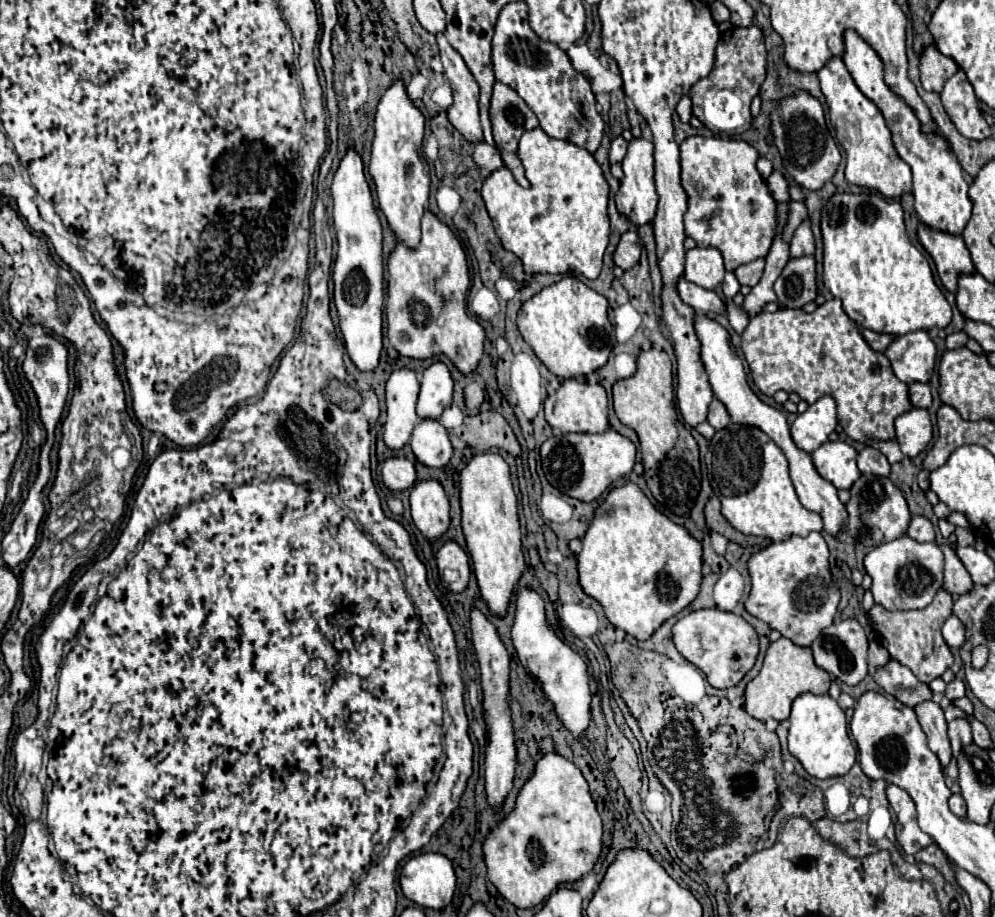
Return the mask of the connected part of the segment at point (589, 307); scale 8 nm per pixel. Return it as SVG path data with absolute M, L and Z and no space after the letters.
M564 276L560 282L542 288L536 296L526 300L518 312L518 330L524 342L534 350L534 354L542 360L542 364L556 374L558 378L576 378L592 374L594 370L602 368L608 362L612 348L616 346L614 326L608 320L608 300L598 292L590 290L582 280L576 276Z

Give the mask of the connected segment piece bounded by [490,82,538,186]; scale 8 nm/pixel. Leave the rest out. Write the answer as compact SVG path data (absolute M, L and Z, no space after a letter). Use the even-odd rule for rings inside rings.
M496 82L496 90L490 102L490 120L494 128L494 140L504 160L504 166L512 170L518 184L528 186L522 162L518 160L518 140L522 132L538 128L538 118L516 94L516 90L502 82Z

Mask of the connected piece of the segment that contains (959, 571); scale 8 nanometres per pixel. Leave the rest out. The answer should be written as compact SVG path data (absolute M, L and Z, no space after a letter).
M940 544L944 552L944 588L952 594L962 594L972 588L972 578L964 564L958 560L956 550L948 544Z

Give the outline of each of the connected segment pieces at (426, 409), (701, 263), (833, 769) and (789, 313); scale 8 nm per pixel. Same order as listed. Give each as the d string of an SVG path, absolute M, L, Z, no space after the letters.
M444 362L430 364L422 374L422 386L416 412L420 418L440 418L444 408L452 402L452 372Z
M692 248L692 250L688 250L684 278L706 288L706 290L714 290L724 280L722 254L716 248Z
M802 694L792 704L788 730L788 750L800 760L804 770L814 778L838 778L844 776L856 762L857 748L848 736L848 724L844 710L828 694Z
M838 298L824 302L812 314L806 314L804 310L780 308L776 312L762 312L754 316L742 332L742 352L750 366L752 380L762 394L774 396L778 390L796 392L808 404L814 404L822 396L832 396L844 432L858 442L866 442L868 438L896 438L894 418L912 408L908 400L908 384L902 384L902 380L896 378L890 368L890 360L882 352L876 352L866 344L858 324L846 316Z

